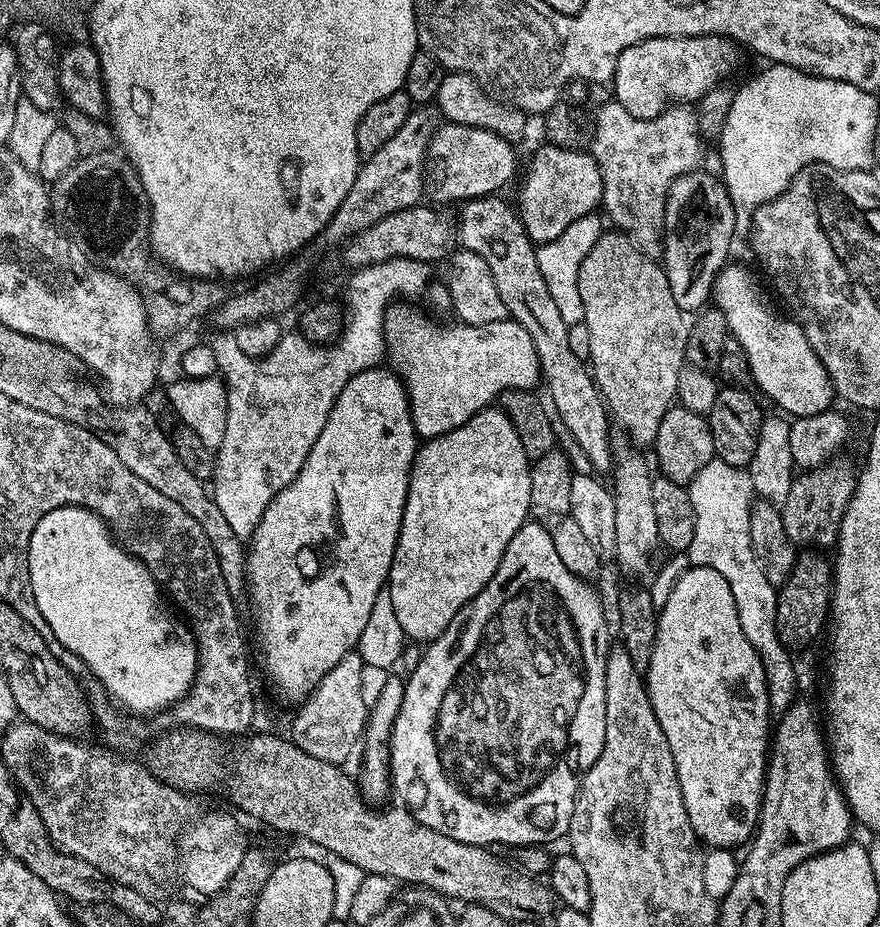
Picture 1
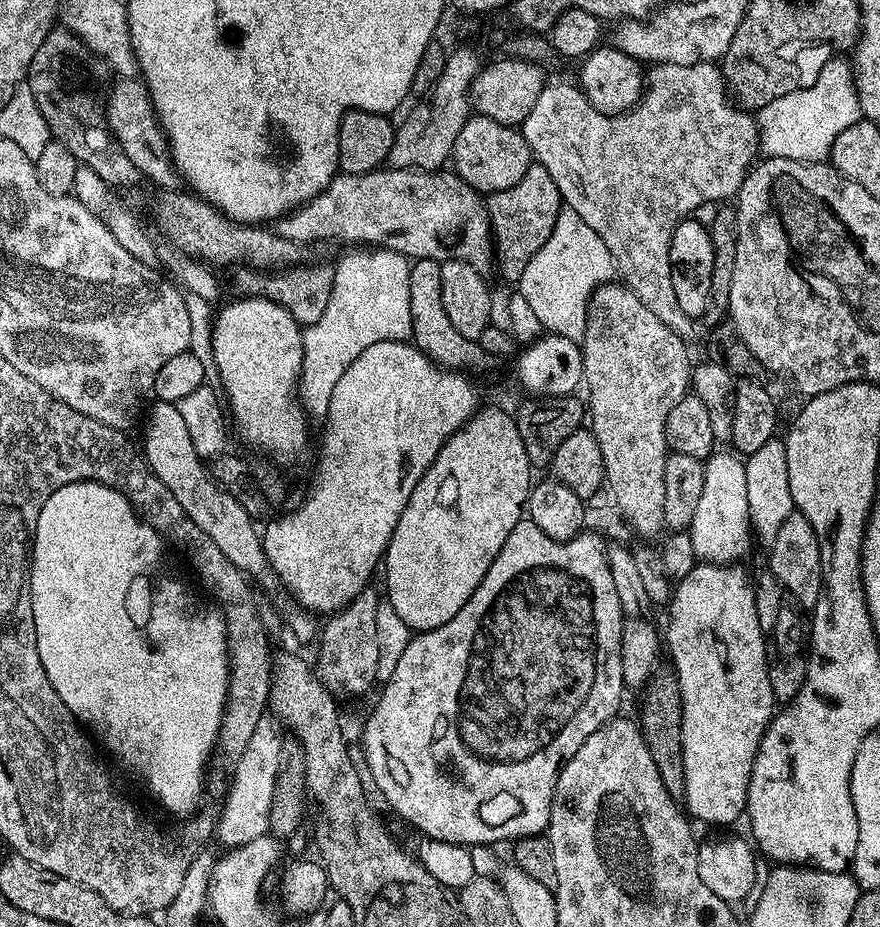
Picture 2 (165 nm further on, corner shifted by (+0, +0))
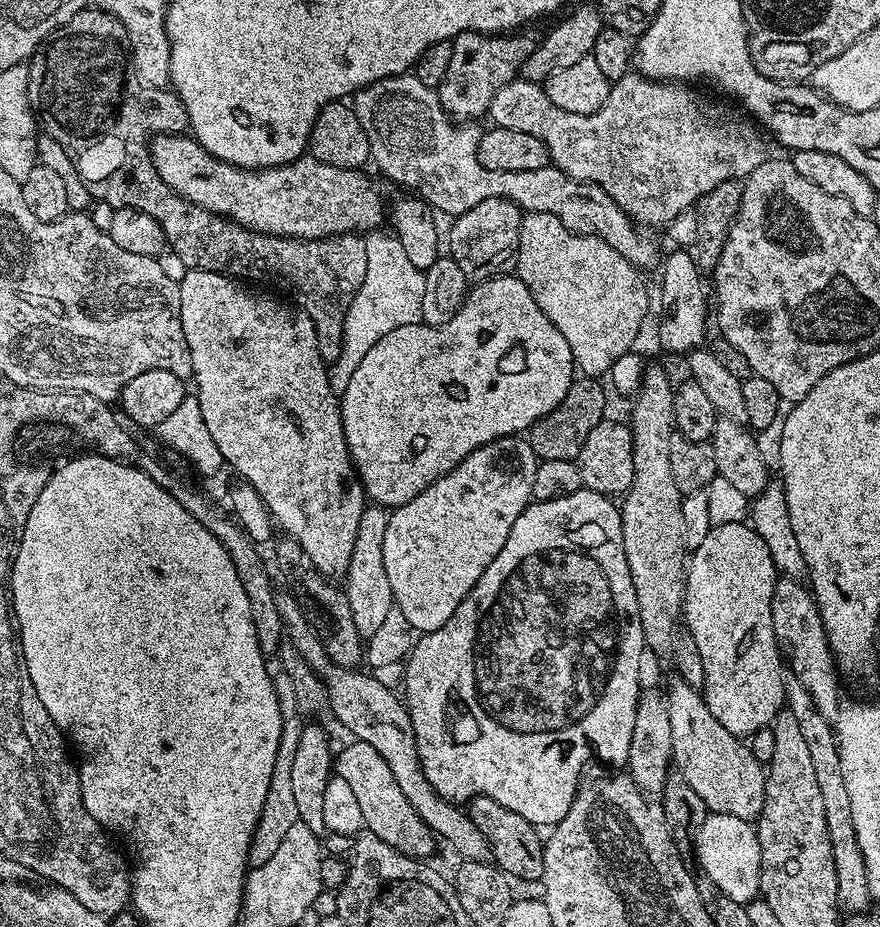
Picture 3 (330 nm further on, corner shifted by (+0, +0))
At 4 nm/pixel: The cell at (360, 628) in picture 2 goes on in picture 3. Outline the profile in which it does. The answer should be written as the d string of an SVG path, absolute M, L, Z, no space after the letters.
M383 506L365 507L362 518L358 518L358 534L354 534L354 550L350 550L348 571L342 576L342 587L349 599L354 625L363 638L369 638L378 630L394 606L390 577L386 575L386 558L382 558L382 542L386 542L389 515L389 509Z

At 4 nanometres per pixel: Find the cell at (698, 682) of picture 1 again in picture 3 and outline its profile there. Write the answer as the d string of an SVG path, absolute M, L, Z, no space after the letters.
M744 522L713 524L706 538L702 538L702 546L691 549L686 564L682 624L690 634L694 634L698 654L702 654L702 695L706 706L710 706L710 714L714 714L730 734L741 738L751 737L761 728L769 727L786 704L786 660L783 655L780 657L782 644L775 636L771 618L771 599L777 579L774 558L770 558L766 542L762 542L755 530Z

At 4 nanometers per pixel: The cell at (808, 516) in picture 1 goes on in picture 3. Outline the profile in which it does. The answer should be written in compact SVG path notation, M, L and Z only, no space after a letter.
M793 577L777 579L771 599L771 618L774 623L775 636L787 648L787 651L788 648L790 650L788 664L791 673L806 686L822 718L834 726L839 723L842 707L838 666L825 637L825 627L822 626L816 600L813 599L811 591L800 583L802 582L799 579Z

